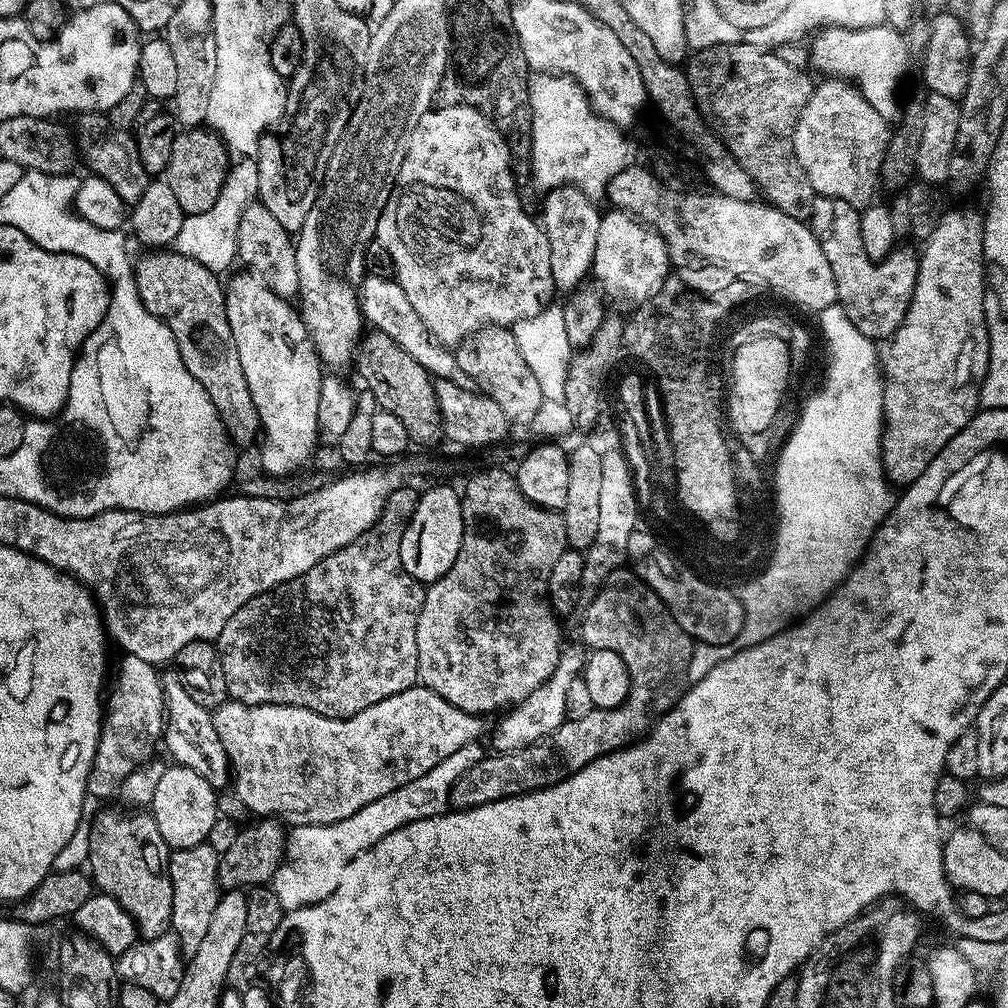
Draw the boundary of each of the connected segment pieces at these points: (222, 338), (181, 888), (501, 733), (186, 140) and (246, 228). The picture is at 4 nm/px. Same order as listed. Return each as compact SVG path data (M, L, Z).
M148 250L143 254L145 256L140 261L138 259L135 261L134 275L136 289L145 310L162 321L170 330L170 334L174 334L174 342L178 346L182 366L186 366L186 370L190 370L190 374L198 378L202 390L210 394L210 402L214 402L214 410L218 410L220 421L224 424L224 430L233 445L252 443L255 445L261 435L260 419L258 410L254 410L254 398L250 398L250 386L246 386L242 358L238 358L238 346L234 342L234 334L226 318L225 285L221 277L215 272L206 270L202 262L194 262L194 258L186 258L175 250Z
M202 843L189 848L175 849L168 857L168 877L172 887L172 926L170 932L177 936L180 953L184 958L198 954L202 938L210 927L214 908L218 906L222 889L218 870L221 853Z
M580 642L570 646L565 645L561 649L558 666L554 674L550 676L538 689L534 690L530 697L522 703L510 708L500 719L502 719L492 732L492 750L495 753L513 752L524 749L528 745L548 736L566 720L566 690L572 681L581 677L587 660L587 647Z
M204 126L177 131L166 179L184 213L193 216L210 210L218 202L218 194L222 194L227 173L228 151L220 135Z
M253 202L246 206L246 210L242 210L242 222L238 222L238 246L236 247L236 255L239 263L247 271L251 272L252 275L257 276L267 288L274 290L274 294L285 298L292 298L299 293L296 245L293 237L284 229L282 222L278 222L278 218L274 218L274 214L270 214L270 210L266 210L264 204Z

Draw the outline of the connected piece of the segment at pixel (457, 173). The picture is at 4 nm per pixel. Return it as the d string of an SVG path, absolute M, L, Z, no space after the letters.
M458 102L458 105L450 108L433 107L422 118L418 118L418 126L408 139L408 149L400 163L400 169L396 171L394 183L391 185L387 200L380 209L380 217L376 223L375 243L384 247L386 255L392 259L394 279L402 288L402 294L406 294L406 302L418 314L418 318L424 323L424 328L432 336L437 344L445 346L459 346L468 337L472 336L479 328L489 326L511 326L519 320L534 318L543 308L553 303L552 292L557 291L554 278L550 274L550 246L546 242L546 234L543 227L535 219L530 217L529 209L522 206L520 195L516 193L516 180L512 176L512 156L508 152L506 142L502 134L492 125L484 113L469 104Z

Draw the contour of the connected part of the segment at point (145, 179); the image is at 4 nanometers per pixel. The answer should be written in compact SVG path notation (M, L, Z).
M81 112L75 120L74 145L82 164L84 162L88 167L87 171L102 178L102 182L110 182L124 205L136 204L138 198L142 198L142 194L146 192L150 177L142 166L142 158L138 158L135 135L129 129L111 124L103 112Z

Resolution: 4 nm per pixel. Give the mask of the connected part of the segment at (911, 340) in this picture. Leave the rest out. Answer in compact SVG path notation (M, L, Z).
M949 207L941 216L938 226L934 226L934 234L923 241L918 255L920 265L912 301L904 320L890 338L888 357L882 360L884 437L880 443L880 453L884 475L896 486L914 483L926 466L934 462L946 442L950 442L954 434L968 425L981 407L980 388L988 377L990 342L984 309L986 261L983 215L972 208Z

